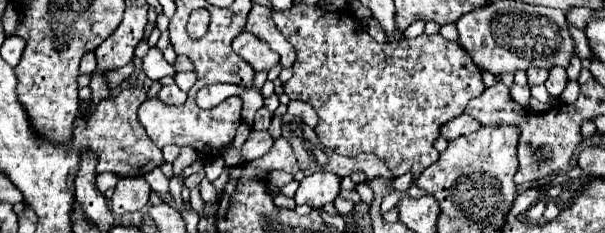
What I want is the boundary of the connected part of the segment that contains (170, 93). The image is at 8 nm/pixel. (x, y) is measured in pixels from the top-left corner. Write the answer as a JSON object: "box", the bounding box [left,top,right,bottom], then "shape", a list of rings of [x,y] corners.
{"box":[158,82,186,106],"shape":[[[172,82],[172,84],[168,84],[168,86],[162,86],[162,90],[158,92],[158,98],[160,98],[162,102],[166,102],[166,104],[178,106],[178,104],[186,102],[186,92],[182,92],[176,82]]]}

